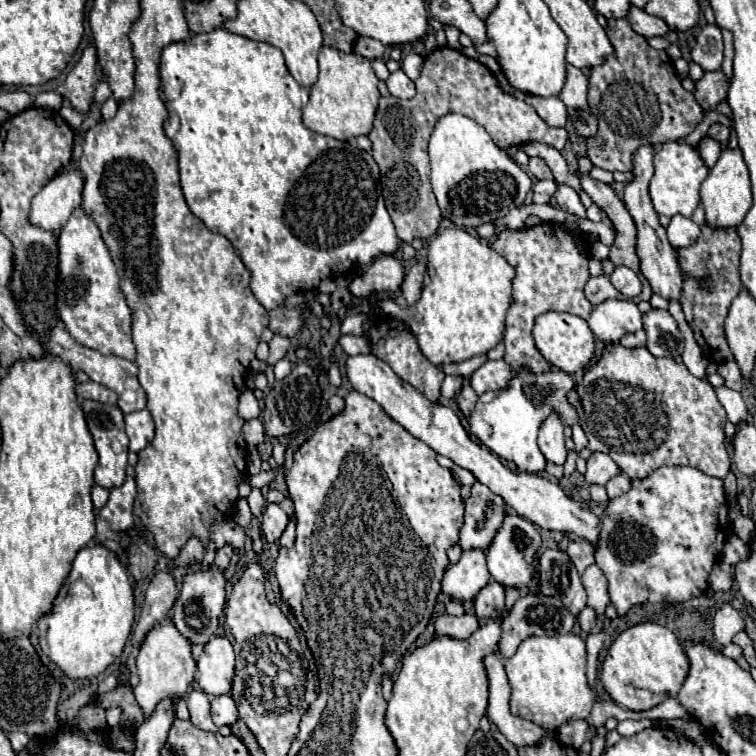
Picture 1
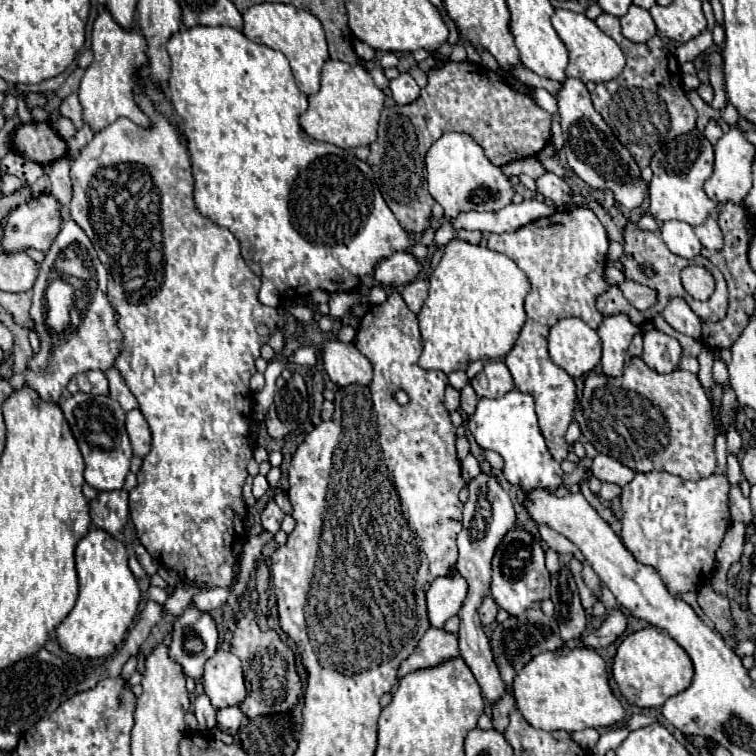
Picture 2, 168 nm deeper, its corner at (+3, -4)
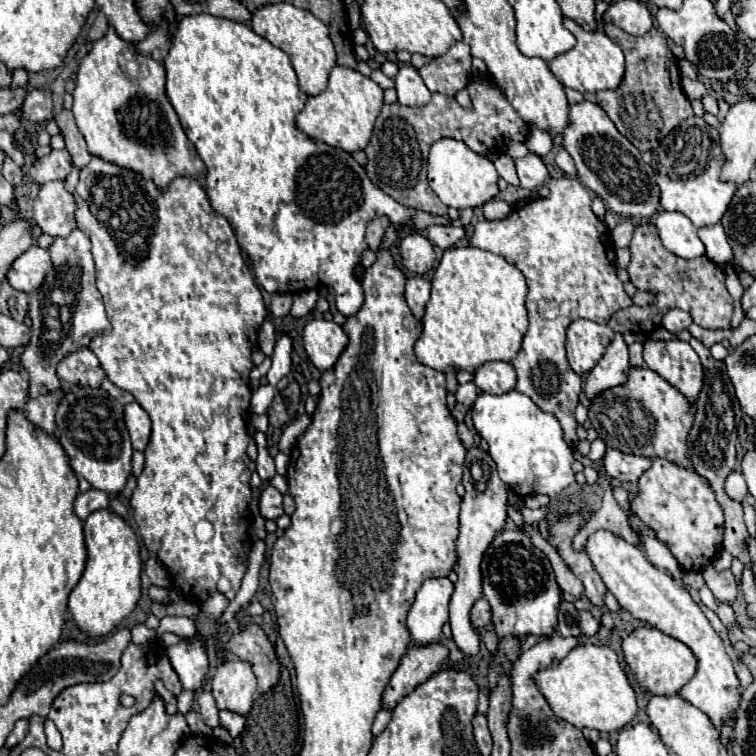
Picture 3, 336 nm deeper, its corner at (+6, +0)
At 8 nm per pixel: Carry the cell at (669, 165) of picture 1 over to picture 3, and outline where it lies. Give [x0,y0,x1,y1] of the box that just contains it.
[652,117,736,227]

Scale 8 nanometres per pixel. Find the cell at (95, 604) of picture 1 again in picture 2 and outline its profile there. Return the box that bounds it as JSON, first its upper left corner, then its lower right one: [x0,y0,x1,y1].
[55,529,141,659]

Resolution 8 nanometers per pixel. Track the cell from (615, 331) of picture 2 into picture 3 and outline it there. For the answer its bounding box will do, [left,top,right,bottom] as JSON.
[584,333,630,401]

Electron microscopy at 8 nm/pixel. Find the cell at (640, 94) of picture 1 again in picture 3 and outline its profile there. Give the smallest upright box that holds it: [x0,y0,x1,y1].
[598,23,692,151]

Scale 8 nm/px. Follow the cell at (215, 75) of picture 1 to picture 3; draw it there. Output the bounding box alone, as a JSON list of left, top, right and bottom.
[164,13,450,317]

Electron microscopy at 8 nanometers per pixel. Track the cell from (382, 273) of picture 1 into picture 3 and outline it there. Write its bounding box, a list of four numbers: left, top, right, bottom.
[400,231,436,275]

